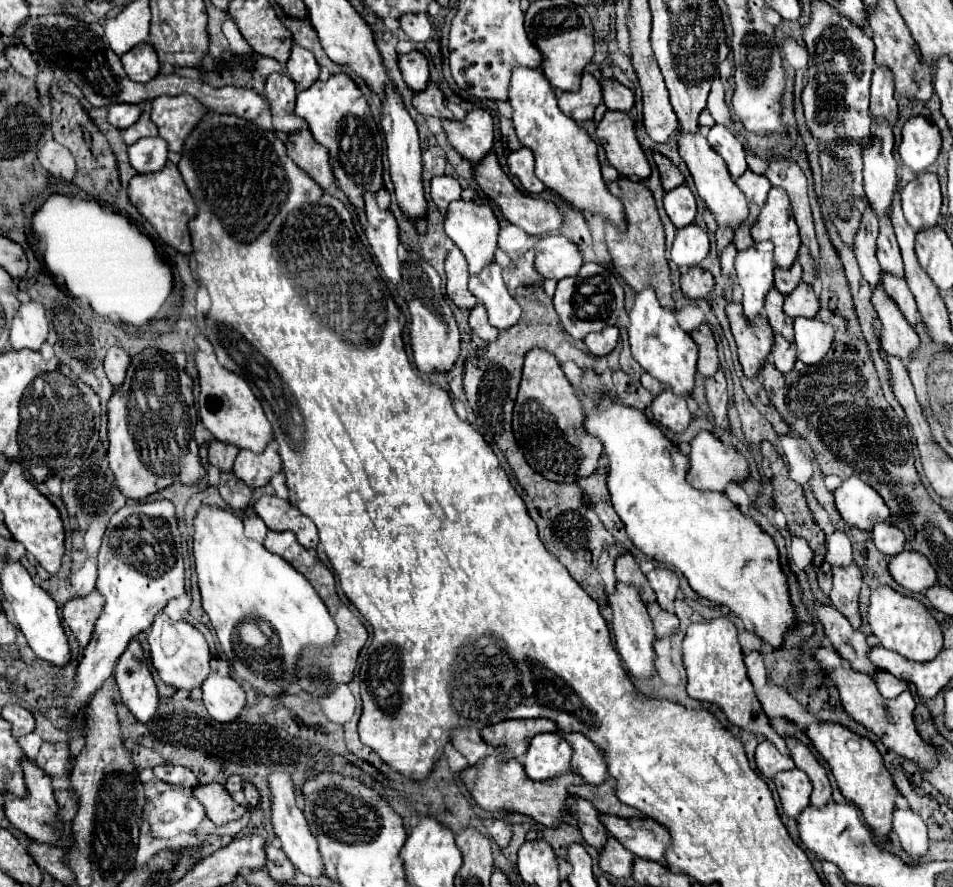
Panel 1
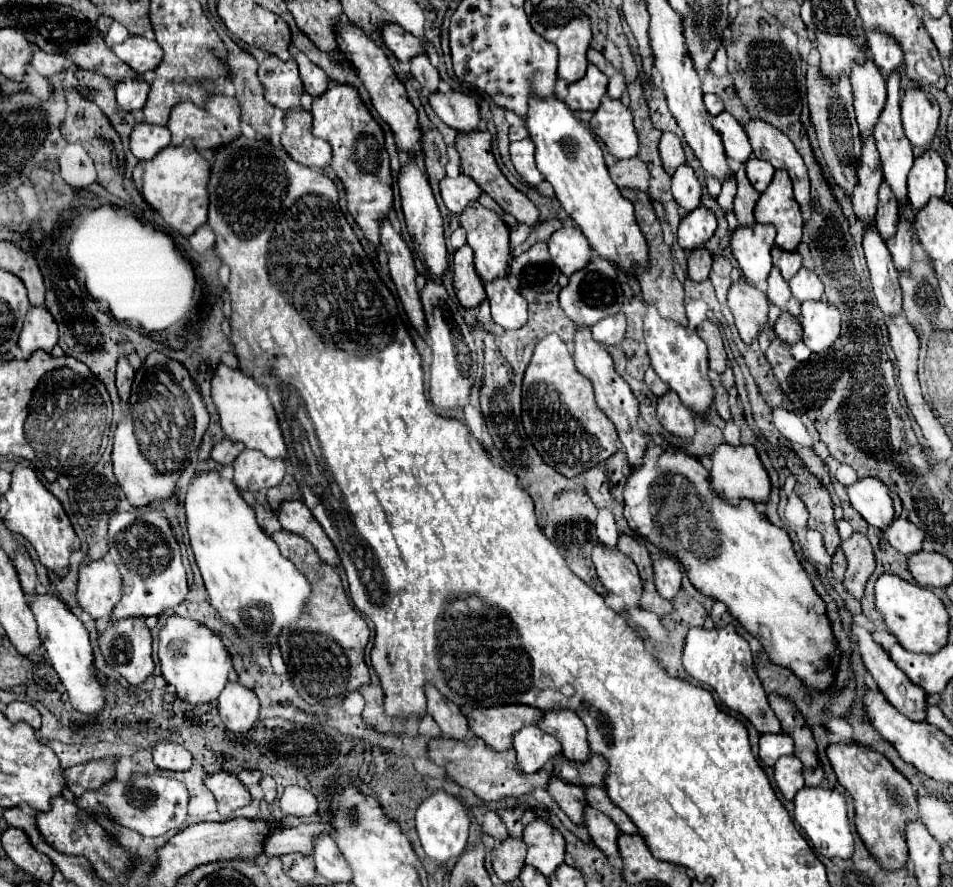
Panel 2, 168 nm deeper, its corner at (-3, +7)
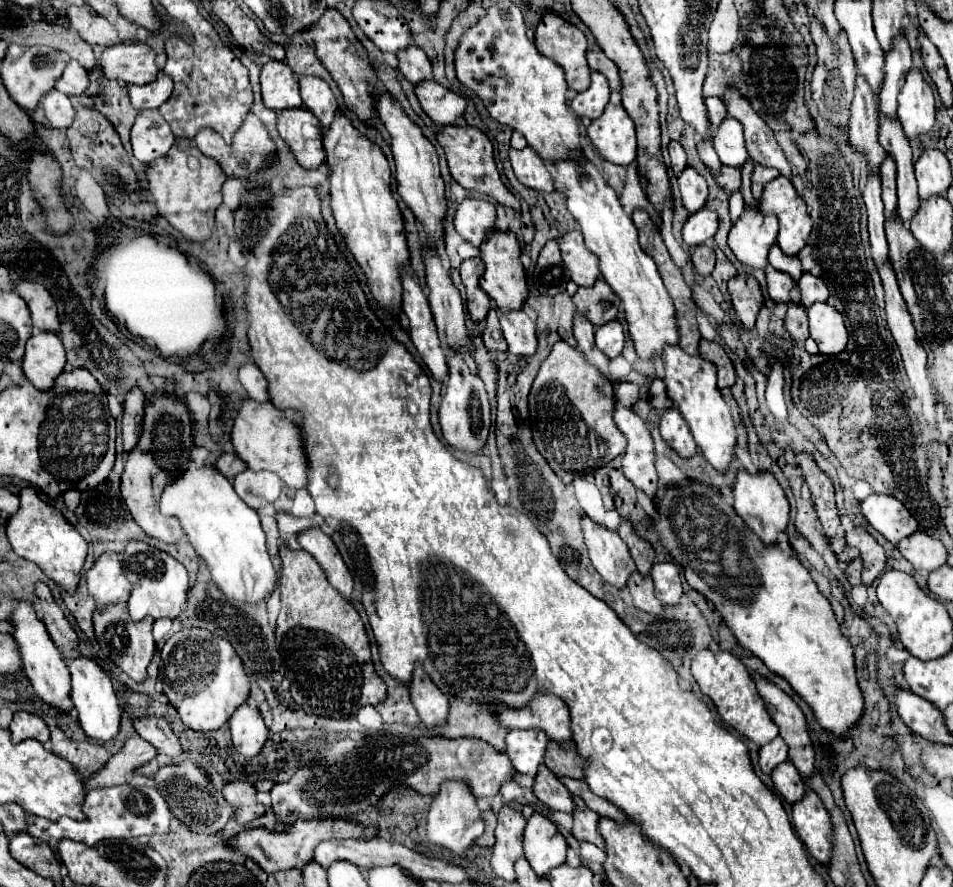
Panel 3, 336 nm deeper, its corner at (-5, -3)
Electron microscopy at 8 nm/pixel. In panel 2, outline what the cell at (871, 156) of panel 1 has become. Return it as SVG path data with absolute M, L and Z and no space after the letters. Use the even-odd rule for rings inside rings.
M869 59L869 65L861 65L861 69L853 69L851 85L855 95L859 133L861 137L869 137L887 101L885 81L881 81L881 73L877 73L877 65L873 65L873 61Z

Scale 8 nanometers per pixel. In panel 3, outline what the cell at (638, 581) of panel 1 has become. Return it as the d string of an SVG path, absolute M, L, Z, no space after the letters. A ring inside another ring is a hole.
M621 517L617 533L627 543L629 551L631 551L631 557L633 557L633 561L637 565L637 571L641 575L647 575L649 569L651 569L651 565L653 565L653 557L655 557L655 549L651 547L651 543L645 541L645 539L641 539L635 533L635 529L631 527L631 521L625 519L625 517Z

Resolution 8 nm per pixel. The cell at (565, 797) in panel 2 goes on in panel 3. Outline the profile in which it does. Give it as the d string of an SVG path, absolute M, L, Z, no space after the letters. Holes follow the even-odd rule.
M539 765L533 793L541 803L545 803L553 811L571 813L575 807L569 791L563 787L563 783L545 765Z

